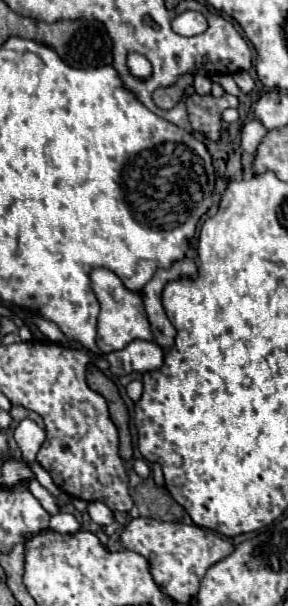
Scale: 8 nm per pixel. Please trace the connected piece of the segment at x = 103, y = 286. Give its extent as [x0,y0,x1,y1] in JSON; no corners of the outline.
[90,267,152,353]

